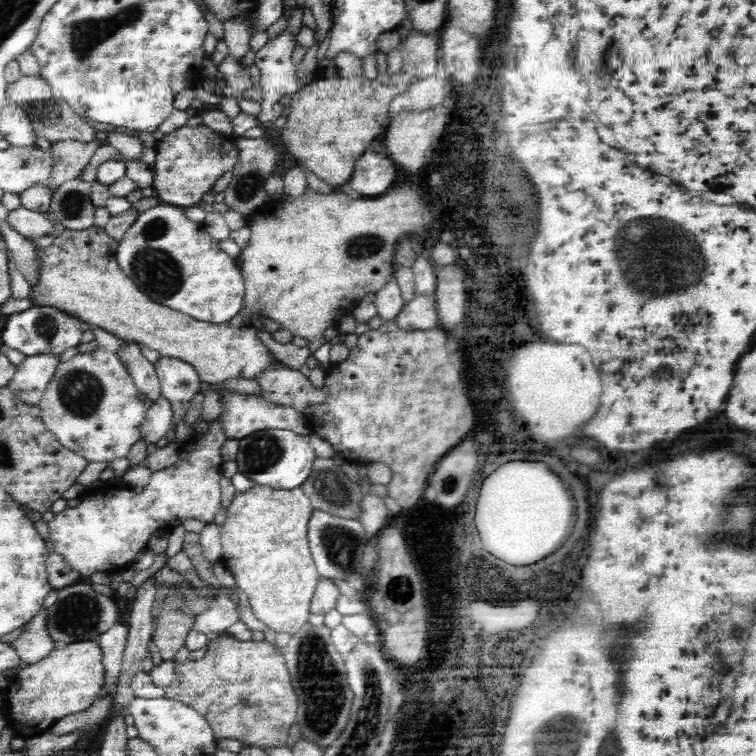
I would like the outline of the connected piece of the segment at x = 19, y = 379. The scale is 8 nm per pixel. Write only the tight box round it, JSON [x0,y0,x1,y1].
[8,355,60,407]

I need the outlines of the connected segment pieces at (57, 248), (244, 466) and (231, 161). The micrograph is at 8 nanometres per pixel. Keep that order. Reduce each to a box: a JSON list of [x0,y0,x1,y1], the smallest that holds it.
[[27,224,277,385],[235,428,317,490],[152,123,239,208]]

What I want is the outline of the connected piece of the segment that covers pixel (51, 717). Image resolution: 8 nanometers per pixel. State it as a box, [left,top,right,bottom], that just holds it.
[5,640,105,739]

